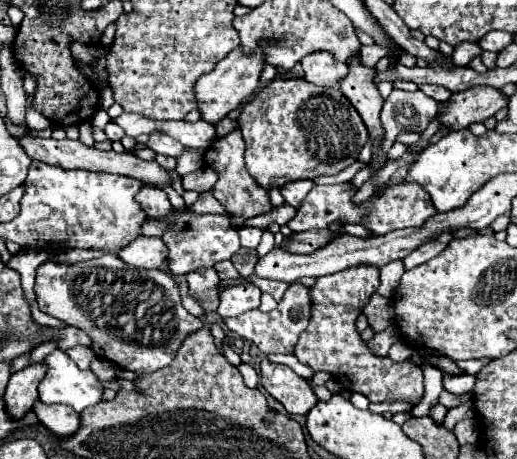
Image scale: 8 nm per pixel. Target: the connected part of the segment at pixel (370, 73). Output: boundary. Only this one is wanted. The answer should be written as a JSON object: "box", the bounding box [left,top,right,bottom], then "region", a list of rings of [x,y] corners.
{"box":[341,54,387,174],"region":[[[355,54],[355,58],[349,58],[347,66],[349,66],[349,74],[341,82],[341,92],[355,106],[355,110],[359,112],[361,120],[365,122],[365,126],[369,130],[371,144],[373,144],[369,166],[373,168],[373,174],[375,174],[377,170],[381,170],[387,164],[387,154],[383,154],[383,150],[379,150],[379,146],[383,142],[383,126],[379,120],[381,108],[383,108],[383,98],[373,82],[375,70],[363,66],[359,62],[359,54]]]}

